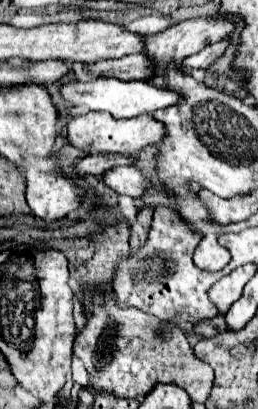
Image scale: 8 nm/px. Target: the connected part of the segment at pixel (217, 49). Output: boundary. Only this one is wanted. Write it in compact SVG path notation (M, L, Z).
M221 40L221 42L217 42L217 44L209 44L209 46L205 46L201 52L183 58L183 62L181 62L181 72L191 74L191 72L197 70L197 68L209 68L219 56L225 54L229 42L231 42L231 40Z

